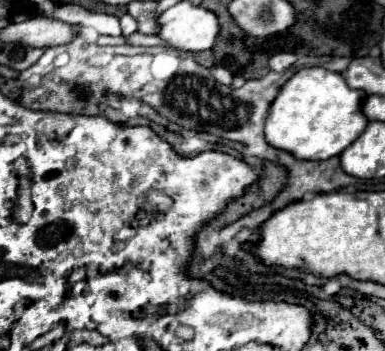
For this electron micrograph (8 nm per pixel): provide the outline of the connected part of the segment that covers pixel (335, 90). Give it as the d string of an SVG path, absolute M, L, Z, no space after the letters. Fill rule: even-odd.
M325 67L301 69L281 87L279 95L275 97L265 123L265 137L273 147L289 151L299 159L329 159L347 149L367 127L369 119L361 111L365 97L367 93L361 89L351 89L341 73L327 71Z

